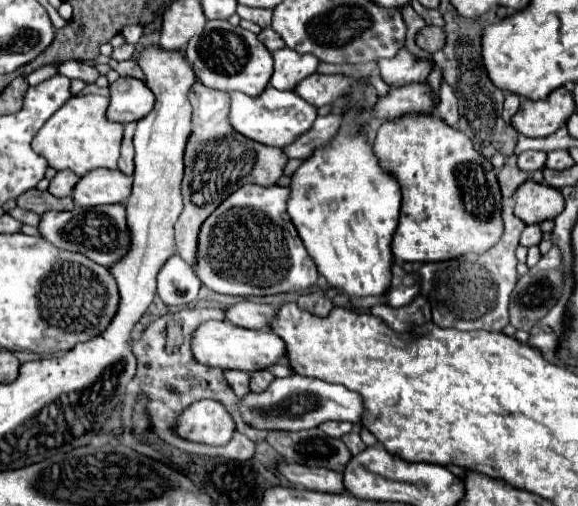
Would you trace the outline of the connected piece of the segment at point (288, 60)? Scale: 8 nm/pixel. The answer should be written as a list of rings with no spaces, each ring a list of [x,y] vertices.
[[[281,48],[273,54],[275,58],[275,72],[271,76],[271,86],[277,90],[293,90],[303,78],[311,76],[319,60],[311,54],[297,54],[291,48]]]

